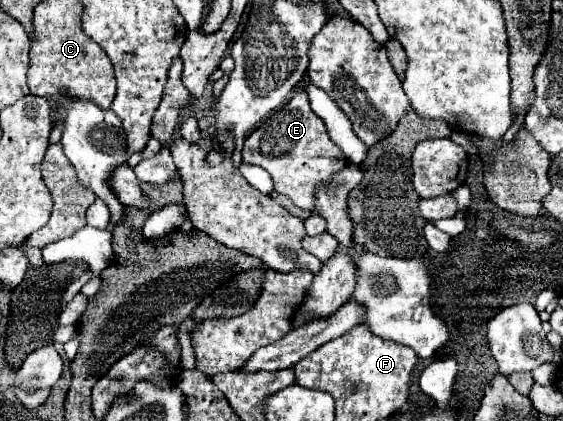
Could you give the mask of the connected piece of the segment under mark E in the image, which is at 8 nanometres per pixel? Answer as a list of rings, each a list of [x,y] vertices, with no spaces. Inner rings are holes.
[[[296,91],[294,97],[274,115],[270,115],[242,147],[242,161],[258,165],[274,179],[274,189],[292,199],[304,211],[316,211],[314,199],[320,185],[328,183],[340,169],[346,167],[346,157],[332,143],[324,121],[310,109],[306,91]]]

